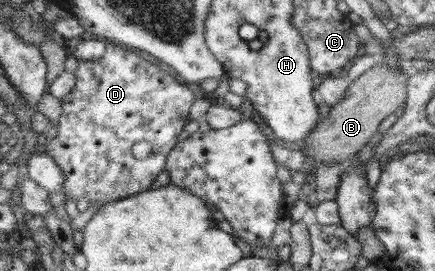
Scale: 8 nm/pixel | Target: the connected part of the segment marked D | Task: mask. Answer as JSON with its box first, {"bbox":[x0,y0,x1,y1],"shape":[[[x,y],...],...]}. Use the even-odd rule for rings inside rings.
{"bbox":[45,40,200,202],"shape":[[[107,40],[108,46],[103,58],[97,62],[78,60],[73,72],[76,83],[69,94],[60,99],[62,114],[57,126],[57,135],[45,143],[45,152],[58,161],[65,172],[66,195],[75,202],[86,197],[89,202],[128,197],[146,192],[154,185],[155,180],[167,169],[169,155],[178,146],[179,134],[189,124],[189,110],[200,96],[193,86],[179,84],[169,72],[161,66],[141,58],[131,52],[123,43]],[[139,142],[149,142],[152,146],[150,154],[139,160],[133,156],[133,146]]]}

